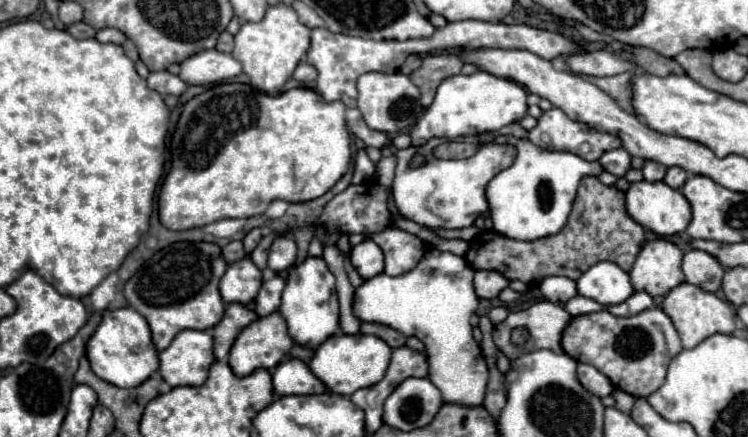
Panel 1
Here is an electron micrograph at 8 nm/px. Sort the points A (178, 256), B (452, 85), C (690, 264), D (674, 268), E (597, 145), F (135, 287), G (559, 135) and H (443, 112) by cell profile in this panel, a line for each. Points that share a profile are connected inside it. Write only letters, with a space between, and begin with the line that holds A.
A F
B H
C
D
E G

